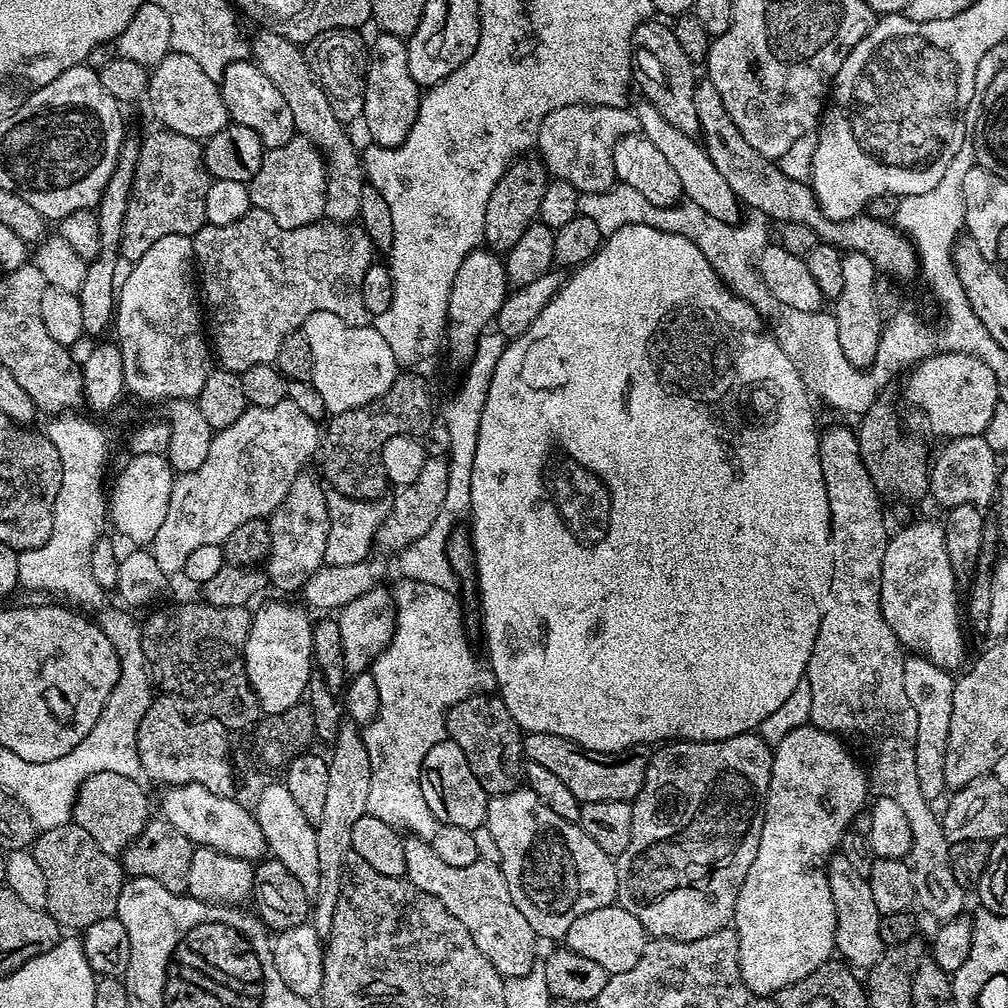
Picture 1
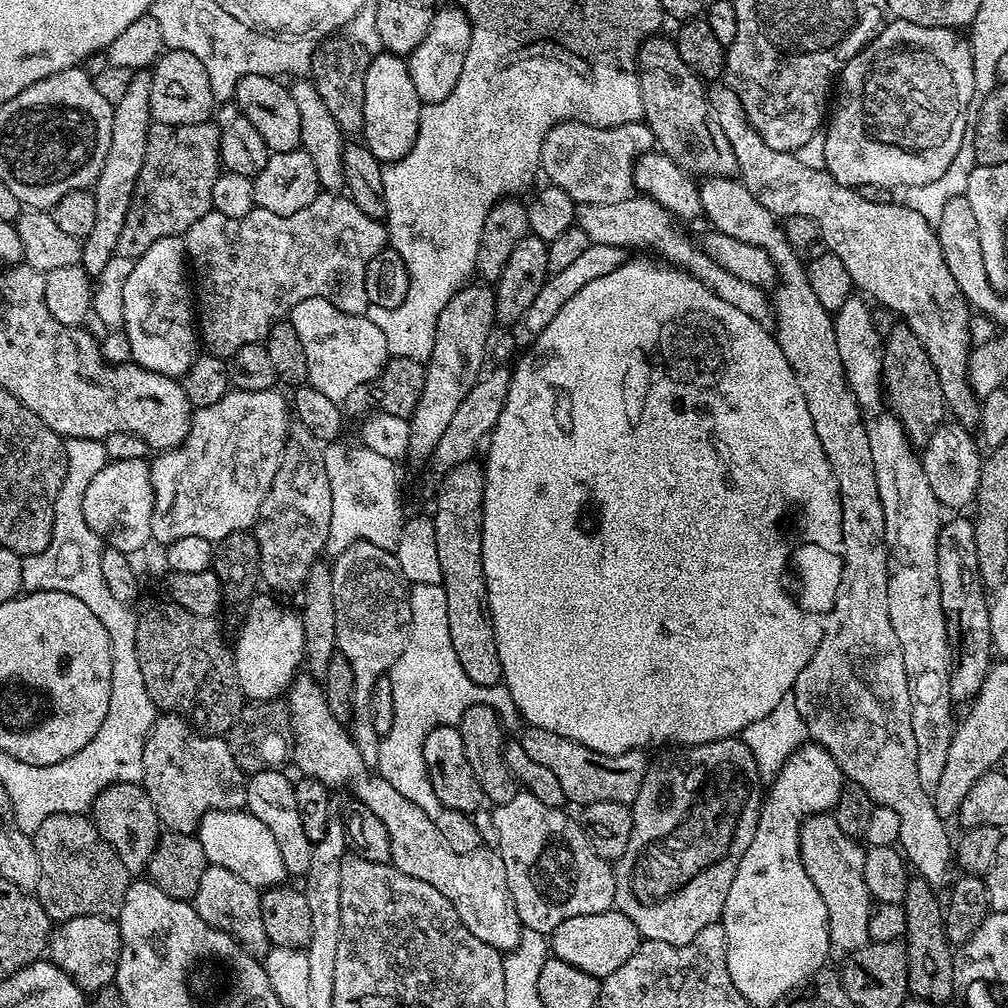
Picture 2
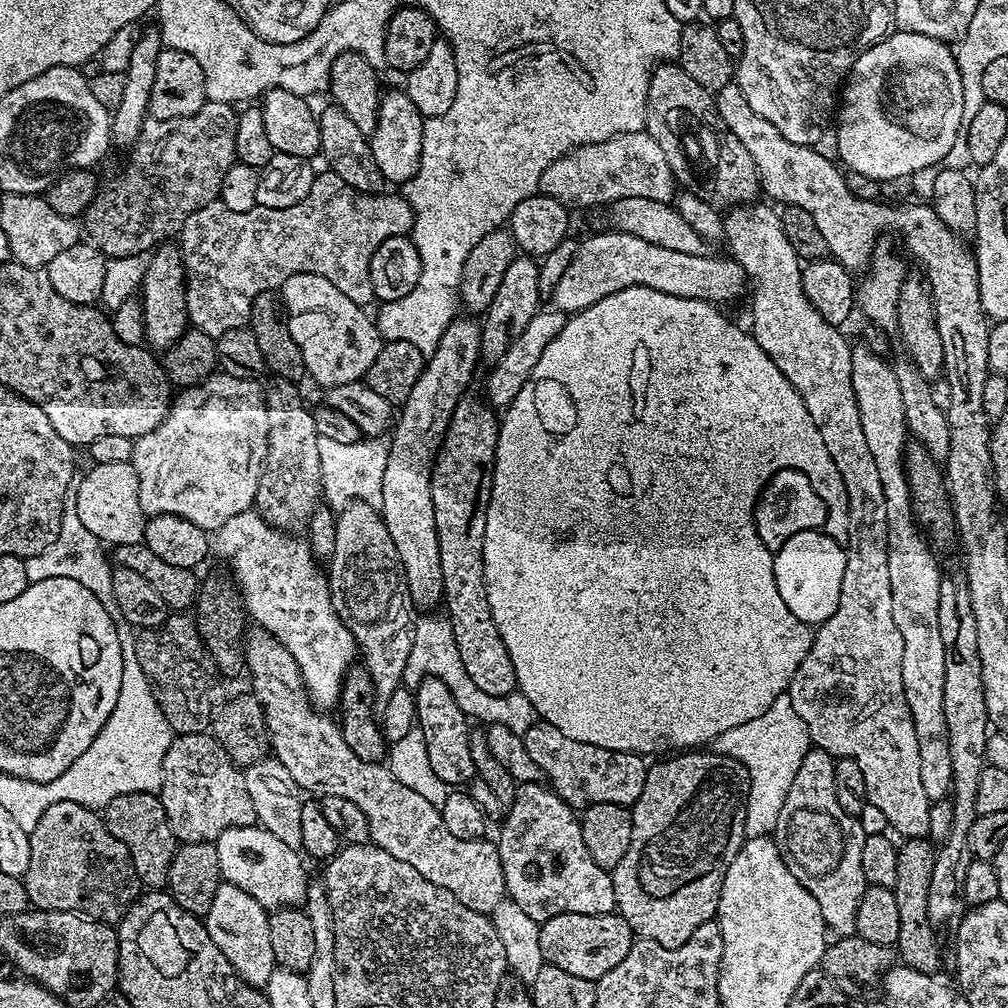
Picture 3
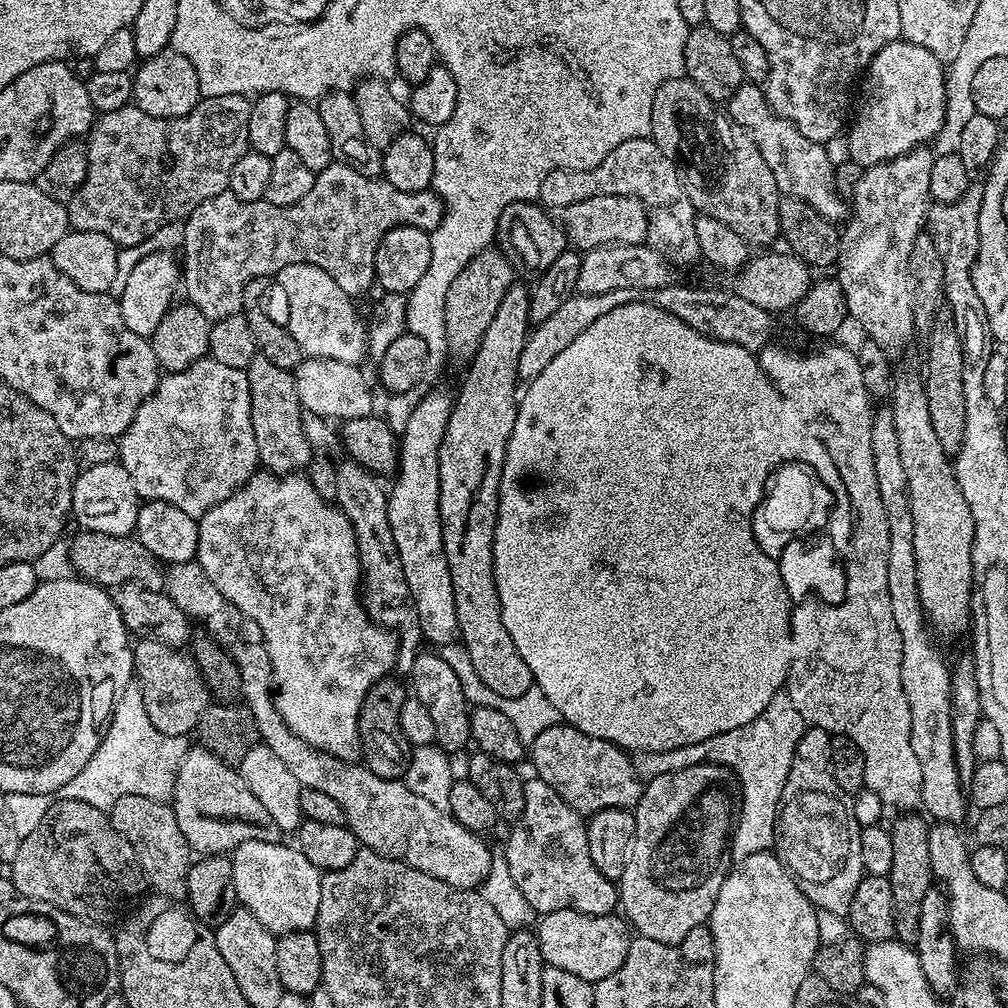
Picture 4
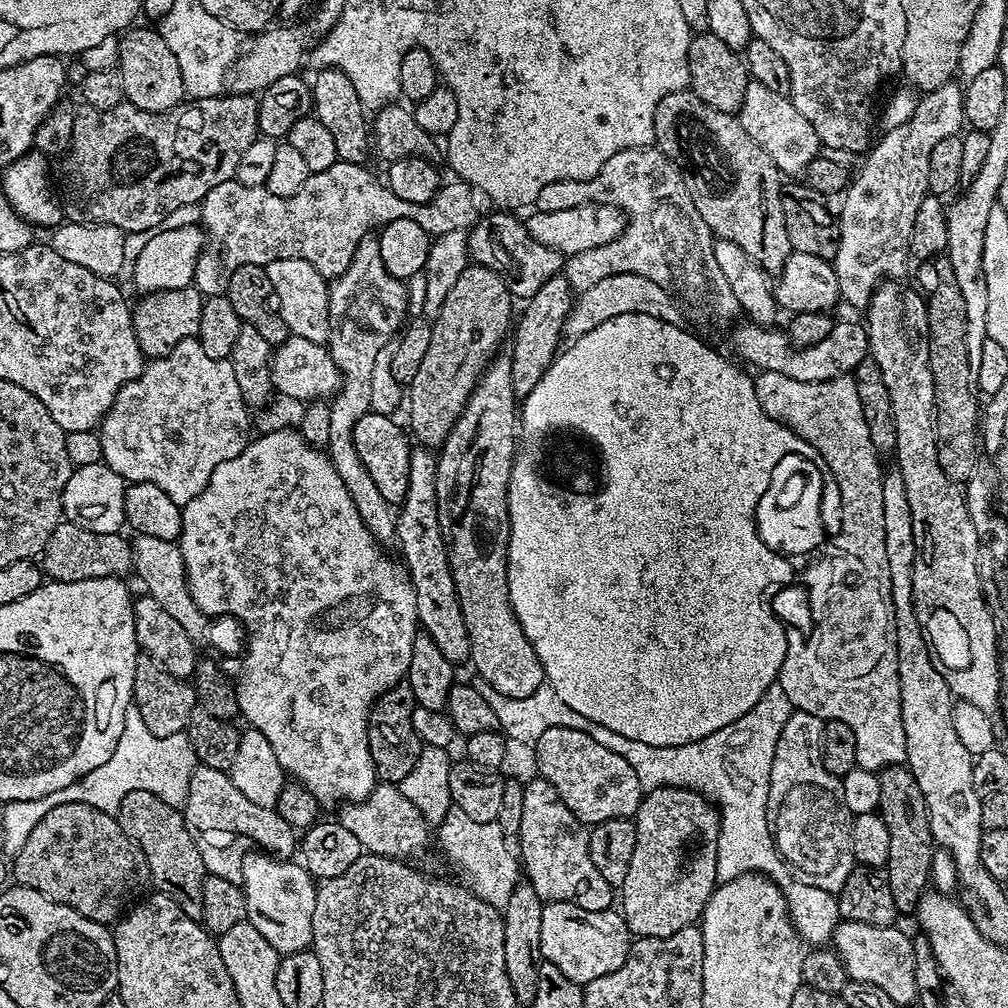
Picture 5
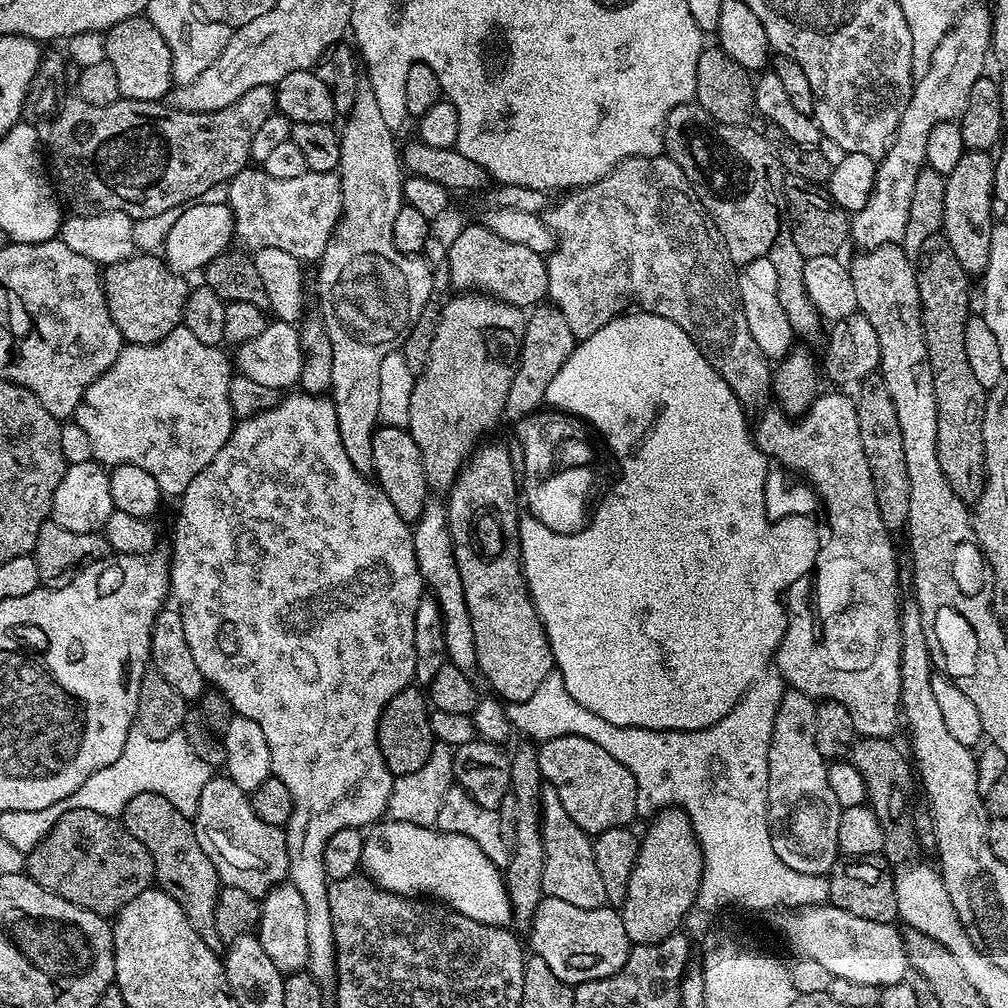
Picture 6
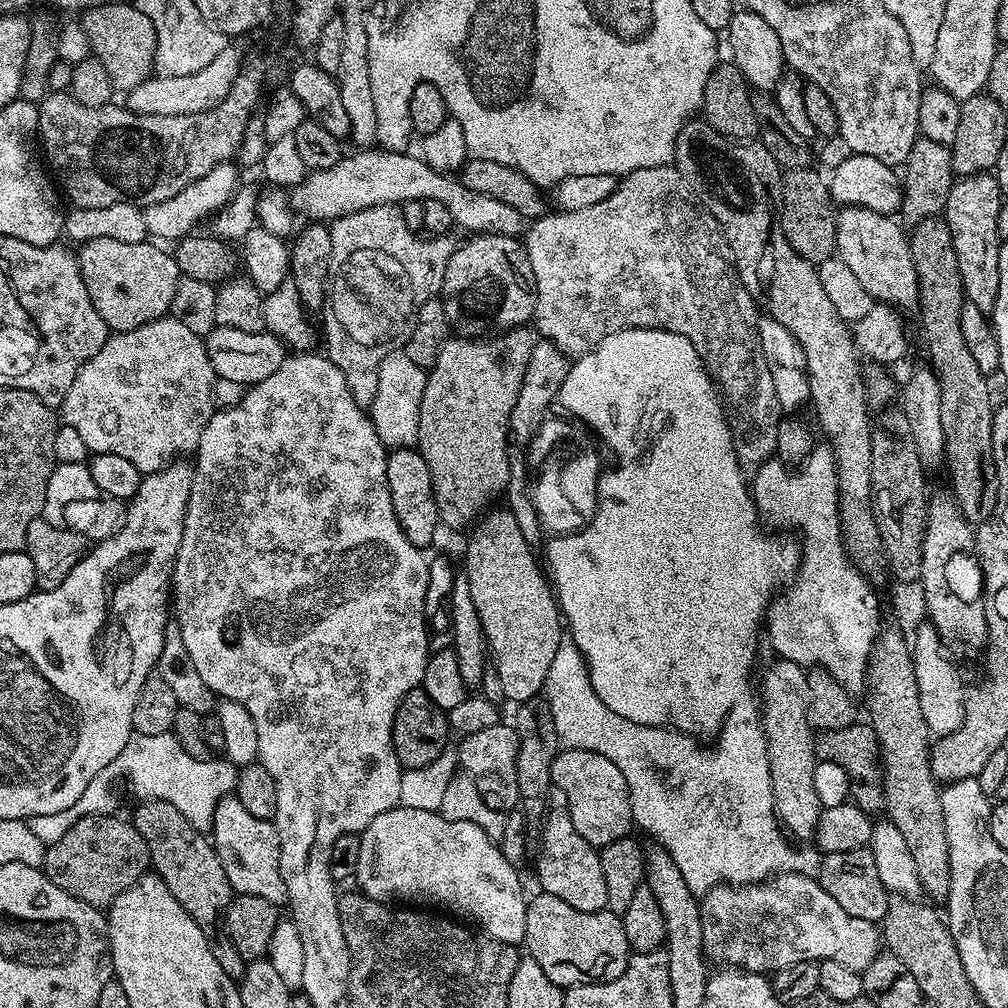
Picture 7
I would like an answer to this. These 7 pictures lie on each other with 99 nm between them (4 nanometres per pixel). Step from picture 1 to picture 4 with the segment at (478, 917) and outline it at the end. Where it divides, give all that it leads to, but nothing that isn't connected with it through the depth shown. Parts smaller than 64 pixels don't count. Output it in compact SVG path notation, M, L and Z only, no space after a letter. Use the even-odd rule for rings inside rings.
M191 560L185 564L171 565L164 578L164 592L172 599L174 606L178 606L178 610L182 610L188 616L189 621L201 620L202 623L208 624L204 626L214 639L223 648L235 653L236 665L242 678L242 690L240 691L242 703L250 710L250 714L254 714L257 737L266 746L270 746L274 754L278 754L279 760L290 770L290 774L298 778L301 788L322 790L322 794L330 794L330 798L334 798L334 802L342 806L346 827L353 832L363 847L383 856L400 860L403 864L414 866L414 870L422 870L422 874L430 874L430 878L438 878L455 888L479 889L490 870L494 856L480 841L483 839L477 833L466 830L466 826L462 826L451 814L438 810L438 806L433 806L431 802L426 802L426 798L414 794L414 790L405 786L403 779L378 778L378 774L365 768L363 763L339 760L330 754L319 752L317 748L311 748L306 742L302 742L302 738L298 738L298 734L294 734L294 730L290 730L290 726L282 722L273 696L272 663L270 654L266 650L266 642L262 638L262 626L253 624L248 617L242 614L242 610L238 610L238 606L224 600L222 594L218 594L218 586L214 586L214 582L206 578L206 570L202 570L200 564Z

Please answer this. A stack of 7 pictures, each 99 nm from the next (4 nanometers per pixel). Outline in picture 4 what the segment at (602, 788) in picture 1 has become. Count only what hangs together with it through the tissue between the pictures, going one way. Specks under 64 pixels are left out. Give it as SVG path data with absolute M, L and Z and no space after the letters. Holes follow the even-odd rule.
M561 722L542 730L542 734L534 738L530 760L531 756L538 779L546 782L566 806L585 818L611 808L632 810L640 801L642 781L634 770L631 755L608 740L582 734L582 730Z

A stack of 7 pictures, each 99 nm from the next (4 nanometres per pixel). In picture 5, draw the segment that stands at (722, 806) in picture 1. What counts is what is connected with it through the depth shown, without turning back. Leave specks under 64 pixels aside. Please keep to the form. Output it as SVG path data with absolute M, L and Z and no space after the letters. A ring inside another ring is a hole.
M654 788L641 800L634 823L634 858L630 858L626 882L618 890L618 904L621 904L619 907L628 924L628 931L636 938L666 938L670 934L678 934L678 930L693 927L703 917L706 902L718 883L716 867L720 814L716 805L689 788Z

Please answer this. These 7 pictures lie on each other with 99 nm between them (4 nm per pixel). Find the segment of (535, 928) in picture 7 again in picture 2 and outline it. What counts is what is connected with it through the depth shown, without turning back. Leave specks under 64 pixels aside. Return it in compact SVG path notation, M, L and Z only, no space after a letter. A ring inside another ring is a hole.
M615 910L566 918L562 926L550 933L550 952L555 959L570 962L570 966L578 966L578 970L586 970L586 974L601 978L614 974L614 970L618 970L618 966L622 966L626 958L636 953L641 943L638 926L634 926L634 922L626 918L626 914Z

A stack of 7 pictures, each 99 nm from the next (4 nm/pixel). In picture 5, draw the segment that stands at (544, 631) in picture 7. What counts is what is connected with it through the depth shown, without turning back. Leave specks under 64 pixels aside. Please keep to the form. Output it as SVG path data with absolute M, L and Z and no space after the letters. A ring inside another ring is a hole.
M500 354L489 364L487 372L481 376L480 381L476 383L476 389L472 391L472 397L468 399L464 407L464 413L458 418L458 422L454 424L452 430L444 443L438 449L436 457L436 497L438 498L438 526L442 530L445 541L448 546L448 561L450 562L450 570L454 578L454 586L458 594L458 602L462 610L462 618L466 622L466 634L470 634L470 650L472 651L471 667L476 667L476 676L481 680L485 680L490 686L494 686L494 690L498 690L498 694L502 694L506 698L530 698L530 694L534 694L534 690L541 688L546 683L544 678L544 667L538 658L538 654L534 654L534 646L530 646L530 642L526 638L526 634L522 630L522 626L518 622L518 618L512 609L510 602L510 594L508 593L508 539L510 538L510 518L508 517L508 483L510 482L510 474L512 467L518 455L518 398L514 394L514 386L512 385L512 358L508 354Z

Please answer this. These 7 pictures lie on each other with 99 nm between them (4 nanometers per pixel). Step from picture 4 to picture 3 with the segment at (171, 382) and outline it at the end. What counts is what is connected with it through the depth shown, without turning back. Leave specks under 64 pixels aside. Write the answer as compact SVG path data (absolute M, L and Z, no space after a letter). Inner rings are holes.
M213 374L201 384L183 389L173 399L164 421L150 434L133 439L130 462L138 474L138 502L142 502L145 517L174 514L199 528L215 530L255 505L268 453L268 415L260 383L259 379Z

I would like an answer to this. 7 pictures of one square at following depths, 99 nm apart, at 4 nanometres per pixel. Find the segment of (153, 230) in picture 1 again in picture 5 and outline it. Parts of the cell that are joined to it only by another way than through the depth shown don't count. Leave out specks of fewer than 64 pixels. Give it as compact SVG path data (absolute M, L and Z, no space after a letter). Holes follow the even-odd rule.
M232 94L230 96L225 104L216 104L220 102L188 102L170 112L138 110L138 106L127 102L114 106L114 110L102 110L101 112L87 106L77 107L72 141L62 160L64 162L63 219L69 224L109 224L115 228L121 228L126 234L131 232L148 234L159 229L167 221L164 219L174 215L179 208L188 208L191 204L193 206L199 205L204 196L210 194L210 190L214 190L214 186L222 186L222 182L235 177L238 162L242 162L242 154L246 154L250 142L258 139L260 132L258 126L259 99L255 95Z

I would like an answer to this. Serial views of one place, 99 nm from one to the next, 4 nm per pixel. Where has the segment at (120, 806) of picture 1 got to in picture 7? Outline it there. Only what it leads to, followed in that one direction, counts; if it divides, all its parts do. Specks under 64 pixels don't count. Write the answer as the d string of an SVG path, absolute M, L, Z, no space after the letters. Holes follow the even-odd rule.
M141 799L140 804L130 813L130 819L138 834L148 847L148 859L155 875L164 879L170 894L178 898L178 906L198 922L202 934L211 938L214 958L218 958L218 966L226 970L233 978L244 975L246 961L238 954L234 942L227 935L215 936L217 925L221 923L225 910L234 895L230 886L230 878L226 878L226 870L222 870L222 862L216 853L211 839L201 829L195 828L186 818L165 800Z

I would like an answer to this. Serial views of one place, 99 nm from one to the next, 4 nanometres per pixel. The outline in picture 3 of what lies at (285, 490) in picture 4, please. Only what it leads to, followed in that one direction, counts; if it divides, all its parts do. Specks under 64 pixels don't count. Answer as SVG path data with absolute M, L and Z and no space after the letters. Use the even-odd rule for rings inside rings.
M249 510L238 514L234 518L230 518L226 521L222 527L215 529L214 535L210 540L210 552L213 557L217 556L220 560L225 560L228 563L227 571L230 573L233 580L236 581L236 585L240 587L240 592L244 595L244 607L247 615L252 616L259 627L265 628L269 634L274 638L278 638L278 642L282 642L282 646L286 646L286 650L290 650L290 654L294 654L294 662L298 662L298 670L302 670L302 678L304 679L304 685L308 691L308 696L312 700L313 705L320 710L332 710L339 705L340 691L344 685L344 675L348 673L348 669L353 667L358 660L358 649L356 646L356 639L346 630L344 623L338 618L338 614L334 610L332 605L332 592L328 588L327 575L322 571L321 566L318 563L317 558L312 555L311 546L307 539L301 538L299 540L296 534L289 534L284 530L273 530L265 520L261 520L260 513L255 510Z

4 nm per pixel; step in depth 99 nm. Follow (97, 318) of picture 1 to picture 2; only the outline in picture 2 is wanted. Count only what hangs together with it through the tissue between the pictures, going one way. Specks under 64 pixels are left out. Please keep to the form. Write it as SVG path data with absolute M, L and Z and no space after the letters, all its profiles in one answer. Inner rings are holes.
M136 70L132 73L130 87L122 102L112 106L112 133L110 134L110 150L106 150L106 162L98 174L96 183L90 191L95 201L95 223L94 230L82 240L80 250L80 264L85 268L89 277L99 278L106 264L112 256L116 255L118 237L122 235L122 226L126 226L126 214L130 210L130 202L134 198L134 190L138 186L138 174L142 174L142 162L146 162L146 142L153 126L152 111L150 110L150 86L152 85L152 74L148 70Z

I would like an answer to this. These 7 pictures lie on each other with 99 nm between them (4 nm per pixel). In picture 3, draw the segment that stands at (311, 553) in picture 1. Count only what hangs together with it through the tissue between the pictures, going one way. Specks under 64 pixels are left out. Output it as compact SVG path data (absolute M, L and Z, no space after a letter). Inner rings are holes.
M279 378L269 379L264 388L264 401L268 415L268 453L264 459L264 469L260 475L260 485L254 505L255 511L260 513L261 520L265 520L273 530L296 530L296 527L307 525L313 510L321 503L322 471L321 459L318 458L317 441L320 437L316 433L313 409L304 405L300 392L291 380Z

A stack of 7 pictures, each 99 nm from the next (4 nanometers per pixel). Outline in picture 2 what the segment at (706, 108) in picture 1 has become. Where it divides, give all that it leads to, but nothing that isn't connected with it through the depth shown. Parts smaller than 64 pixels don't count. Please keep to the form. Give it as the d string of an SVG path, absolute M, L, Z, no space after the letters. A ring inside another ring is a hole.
M727 82L709 83L706 95L718 126L722 126L722 134L730 138L738 179L744 183L746 190L750 190L750 194L754 194L754 198L758 198L758 202L762 202L762 206L766 206L766 210L770 210L777 218L805 216L818 222L825 249L842 258L846 270L850 270L853 285L877 305L884 305L897 313L899 319L910 330L914 330L922 346L926 346L926 354L930 354L930 362L934 362L938 370L938 382L942 382L942 398L951 419L963 428L975 429L980 418L980 400L968 380L968 354L973 343L973 313L962 290L958 288L958 282L954 282L954 277L950 274L950 266L946 266L946 258L942 254L940 239L936 236L933 224L922 218L918 210L910 210L907 203L868 202L860 196L857 189L838 183L823 167L811 168L806 161L799 160L801 157L797 153L766 146L762 134L758 134L758 130L754 130L752 123L744 117L744 111L738 103L738 94L734 94Z

